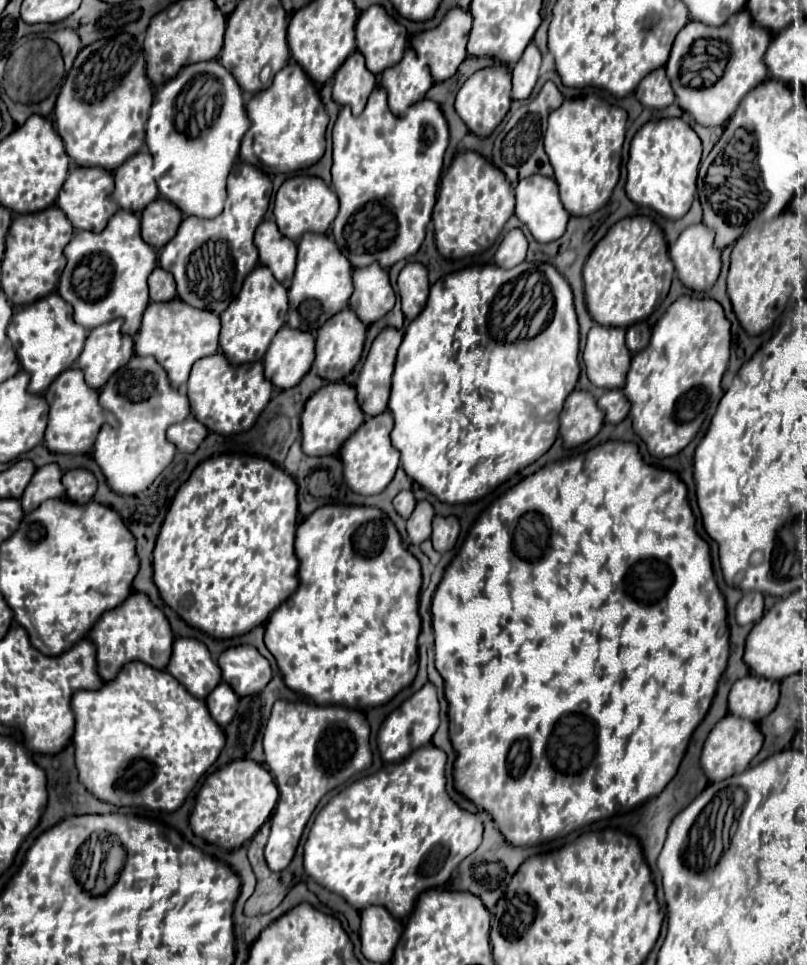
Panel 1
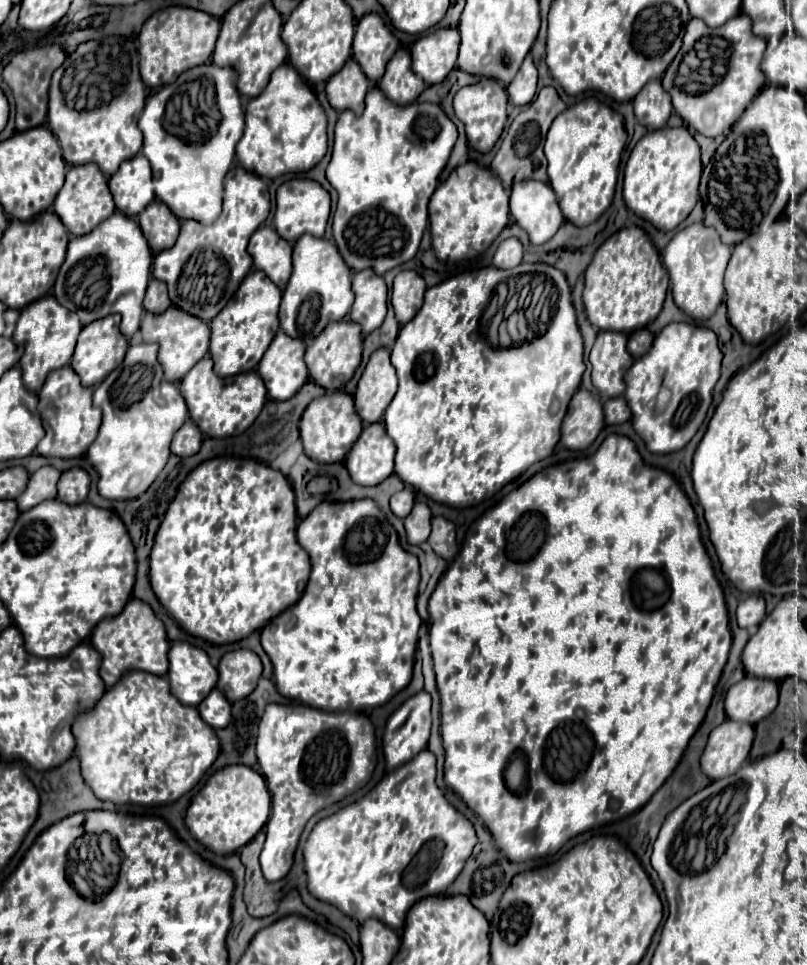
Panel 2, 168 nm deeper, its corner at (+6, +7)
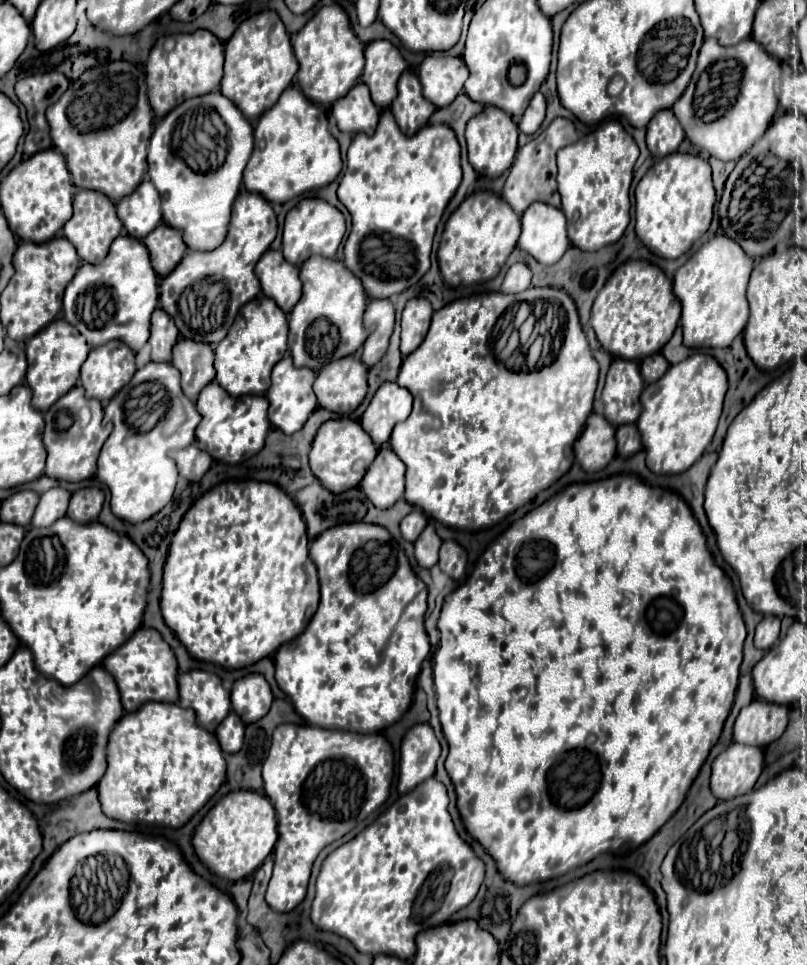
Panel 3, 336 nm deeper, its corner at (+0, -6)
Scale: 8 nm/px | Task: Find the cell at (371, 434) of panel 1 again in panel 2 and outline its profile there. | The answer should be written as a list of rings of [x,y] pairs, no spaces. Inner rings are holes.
[[[366,425],[346,457],[346,467],[356,483],[374,487],[394,473],[394,453],[396,445],[386,435],[384,425]]]

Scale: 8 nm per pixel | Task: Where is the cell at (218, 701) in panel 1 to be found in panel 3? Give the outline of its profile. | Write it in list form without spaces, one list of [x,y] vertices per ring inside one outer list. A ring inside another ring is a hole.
[[[230,712],[230,716],[226,716],[226,720],[222,720],[222,724],[218,724],[216,738],[224,752],[238,752],[242,748],[242,740],[244,740],[242,720],[238,716],[234,716],[234,712]]]

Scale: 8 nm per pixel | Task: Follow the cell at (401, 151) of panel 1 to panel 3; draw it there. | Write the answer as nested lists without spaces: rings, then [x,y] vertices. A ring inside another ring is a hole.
[[[384,110],[376,134],[354,134],[346,170],[338,182],[338,198],[352,216],[352,232],[344,244],[344,264],[358,276],[370,298],[390,298],[416,284],[430,268],[430,250],[436,226],[462,180],[460,144],[446,124],[426,124],[414,136],[400,132],[390,110]]]

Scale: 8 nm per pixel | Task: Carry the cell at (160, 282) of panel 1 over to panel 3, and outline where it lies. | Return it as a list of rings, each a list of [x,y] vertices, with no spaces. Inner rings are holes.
[[[156,308],[152,312],[152,328],[150,328],[150,346],[152,346],[152,360],[156,362],[170,362],[172,346],[178,340],[178,328],[174,326],[174,320],[170,320],[170,314],[166,314],[162,308]]]

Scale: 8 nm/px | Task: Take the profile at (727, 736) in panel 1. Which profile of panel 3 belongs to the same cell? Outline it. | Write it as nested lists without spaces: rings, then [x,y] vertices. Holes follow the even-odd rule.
[[[732,742],[712,762],[712,794],[718,800],[730,800],[752,790],[762,772],[762,760],[762,748]]]

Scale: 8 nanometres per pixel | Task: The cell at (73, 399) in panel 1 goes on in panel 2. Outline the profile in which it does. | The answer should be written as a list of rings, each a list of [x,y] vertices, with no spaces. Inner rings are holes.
[[[68,365],[48,375],[44,387],[38,393],[42,427],[46,431],[44,439],[36,447],[38,455],[74,459],[74,457],[82,457],[88,451],[88,447],[98,435],[100,421],[102,421],[102,411],[92,405],[92,391],[94,391],[92,387],[84,387],[80,383],[80,377]]]

